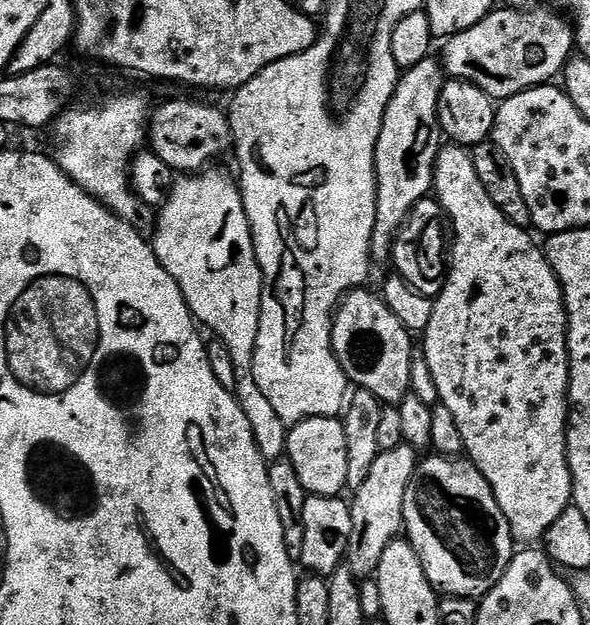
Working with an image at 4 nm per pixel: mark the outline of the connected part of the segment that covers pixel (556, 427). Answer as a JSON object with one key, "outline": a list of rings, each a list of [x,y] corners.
{"outline":[[[453,143],[439,148],[438,158],[434,164],[432,193],[438,204],[442,206],[442,210],[446,212],[446,220],[452,230],[452,244],[448,249],[448,268],[442,291],[433,298],[432,323],[428,323],[424,334],[426,342],[423,344],[421,342],[420,349],[425,353],[436,391],[439,393],[439,402],[444,407],[448,407],[448,411],[452,411],[452,419],[456,419],[456,427],[460,427],[460,439],[464,439],[465,456],[477,467],[480,475],[488,479],[496,503],[500,503],[500,511],[504,511],[504,519],[508,519],[508,527],[512,531],[515,542],[538,543],[545,538],[548,527],[552,527],[552,523],[556,523],[556,519],[564,515],[566,508],[572,504],[574,495],[574,477],[570,474],[570,464],[566,454],[566,427],[570,412],[568,400],[570,350],[566,348],[566,305],[562,302],[562,288],[558,282],[558,276],[546,260],[545,252],[539,246],[537,249],[533,239],[526,234],[527,230],[523,226],[512,224],[504,215],[504,211],[500,211],[500,207],[492,203],[488,191],[484,191],[484,183],[480,183],[480,178],[476,176],[476,167],[469,148]]]}

